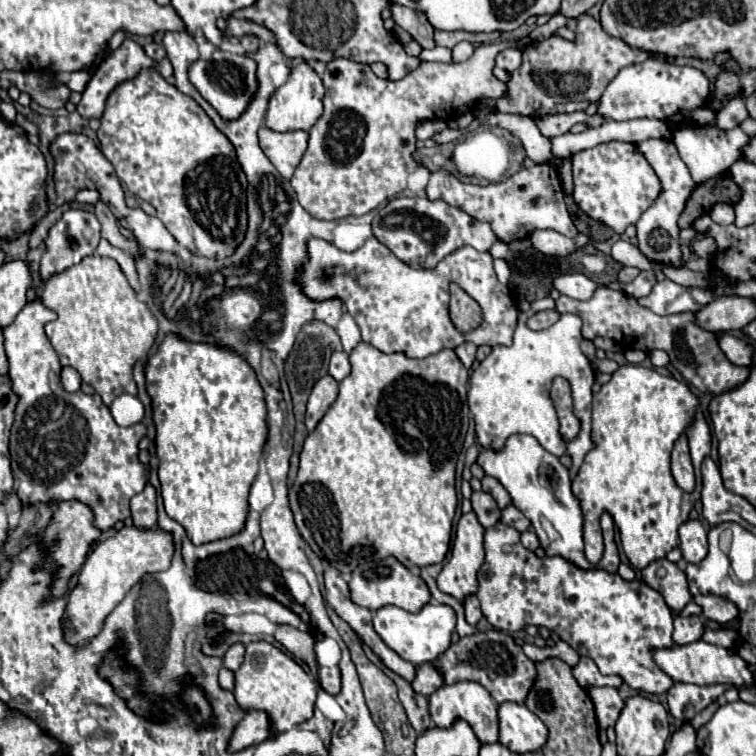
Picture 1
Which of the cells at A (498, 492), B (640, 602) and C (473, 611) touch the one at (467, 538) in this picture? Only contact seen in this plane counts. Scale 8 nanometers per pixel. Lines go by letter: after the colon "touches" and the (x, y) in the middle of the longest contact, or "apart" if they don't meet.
A: apart
B: touches (483, 561)
C: touches (467, 595)

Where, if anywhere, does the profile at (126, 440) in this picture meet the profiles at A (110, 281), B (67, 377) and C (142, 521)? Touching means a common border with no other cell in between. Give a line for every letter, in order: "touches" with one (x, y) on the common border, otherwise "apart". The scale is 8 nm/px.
A: touches (45, 331)
B: touches (63, 385)
C: touches (133, 496)

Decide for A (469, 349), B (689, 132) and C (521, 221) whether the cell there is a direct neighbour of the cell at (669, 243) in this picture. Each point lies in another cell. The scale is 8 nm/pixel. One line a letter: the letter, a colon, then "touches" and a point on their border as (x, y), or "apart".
A: apart
B: touches (683, 162)
C: apart

